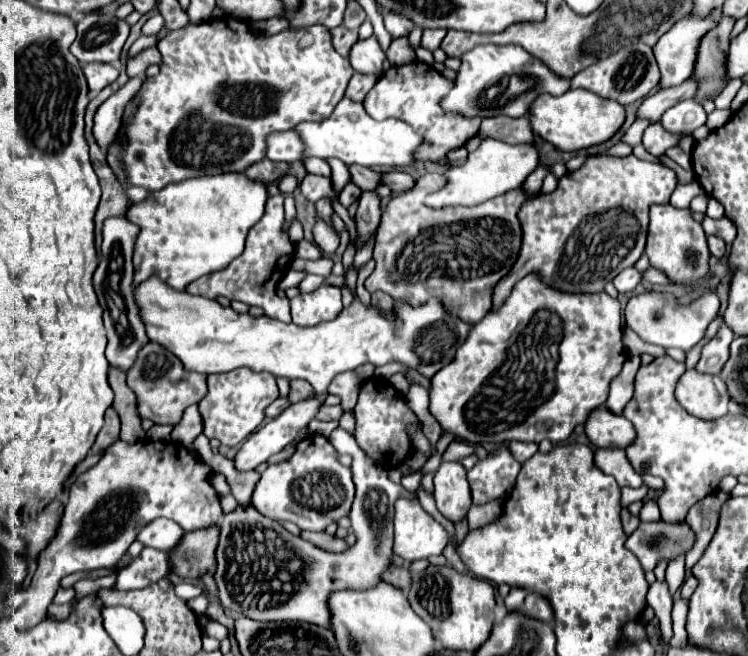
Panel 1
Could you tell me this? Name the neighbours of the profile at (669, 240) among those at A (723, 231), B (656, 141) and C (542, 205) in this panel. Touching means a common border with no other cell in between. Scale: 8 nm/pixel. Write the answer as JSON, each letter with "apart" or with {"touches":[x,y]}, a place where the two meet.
{"A":{"touches":[703,230]},"B":"apart","C":{"touches":[648,222]}}

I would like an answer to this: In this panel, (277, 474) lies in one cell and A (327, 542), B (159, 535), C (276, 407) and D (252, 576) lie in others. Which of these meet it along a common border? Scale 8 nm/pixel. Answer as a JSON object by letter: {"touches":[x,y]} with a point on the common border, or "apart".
{"A":{"touches":[313,530]},"B":"apart","C":"apart","D":{"touches":[354,490]}}

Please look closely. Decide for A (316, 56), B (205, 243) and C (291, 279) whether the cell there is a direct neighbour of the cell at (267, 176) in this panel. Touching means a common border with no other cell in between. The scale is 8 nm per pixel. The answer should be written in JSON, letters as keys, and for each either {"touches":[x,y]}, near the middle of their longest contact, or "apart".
{"A":{"touches":[254,163]},"B":{"touches":[253,180]},"C":"apart"}

